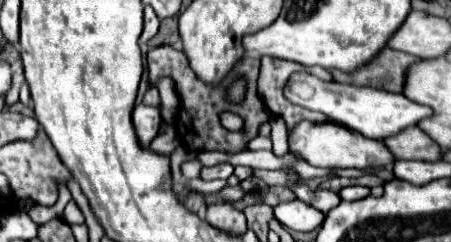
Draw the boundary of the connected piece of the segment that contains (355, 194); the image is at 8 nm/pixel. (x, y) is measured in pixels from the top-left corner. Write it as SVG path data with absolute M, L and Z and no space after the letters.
M349 186L349 188L343 188L341 192L339 192L339 196L343 198L343 200L347 200L347 202L351 202L351 200L361 200L361 198L365 198L369 194L369 188L365 188L365 186Z

